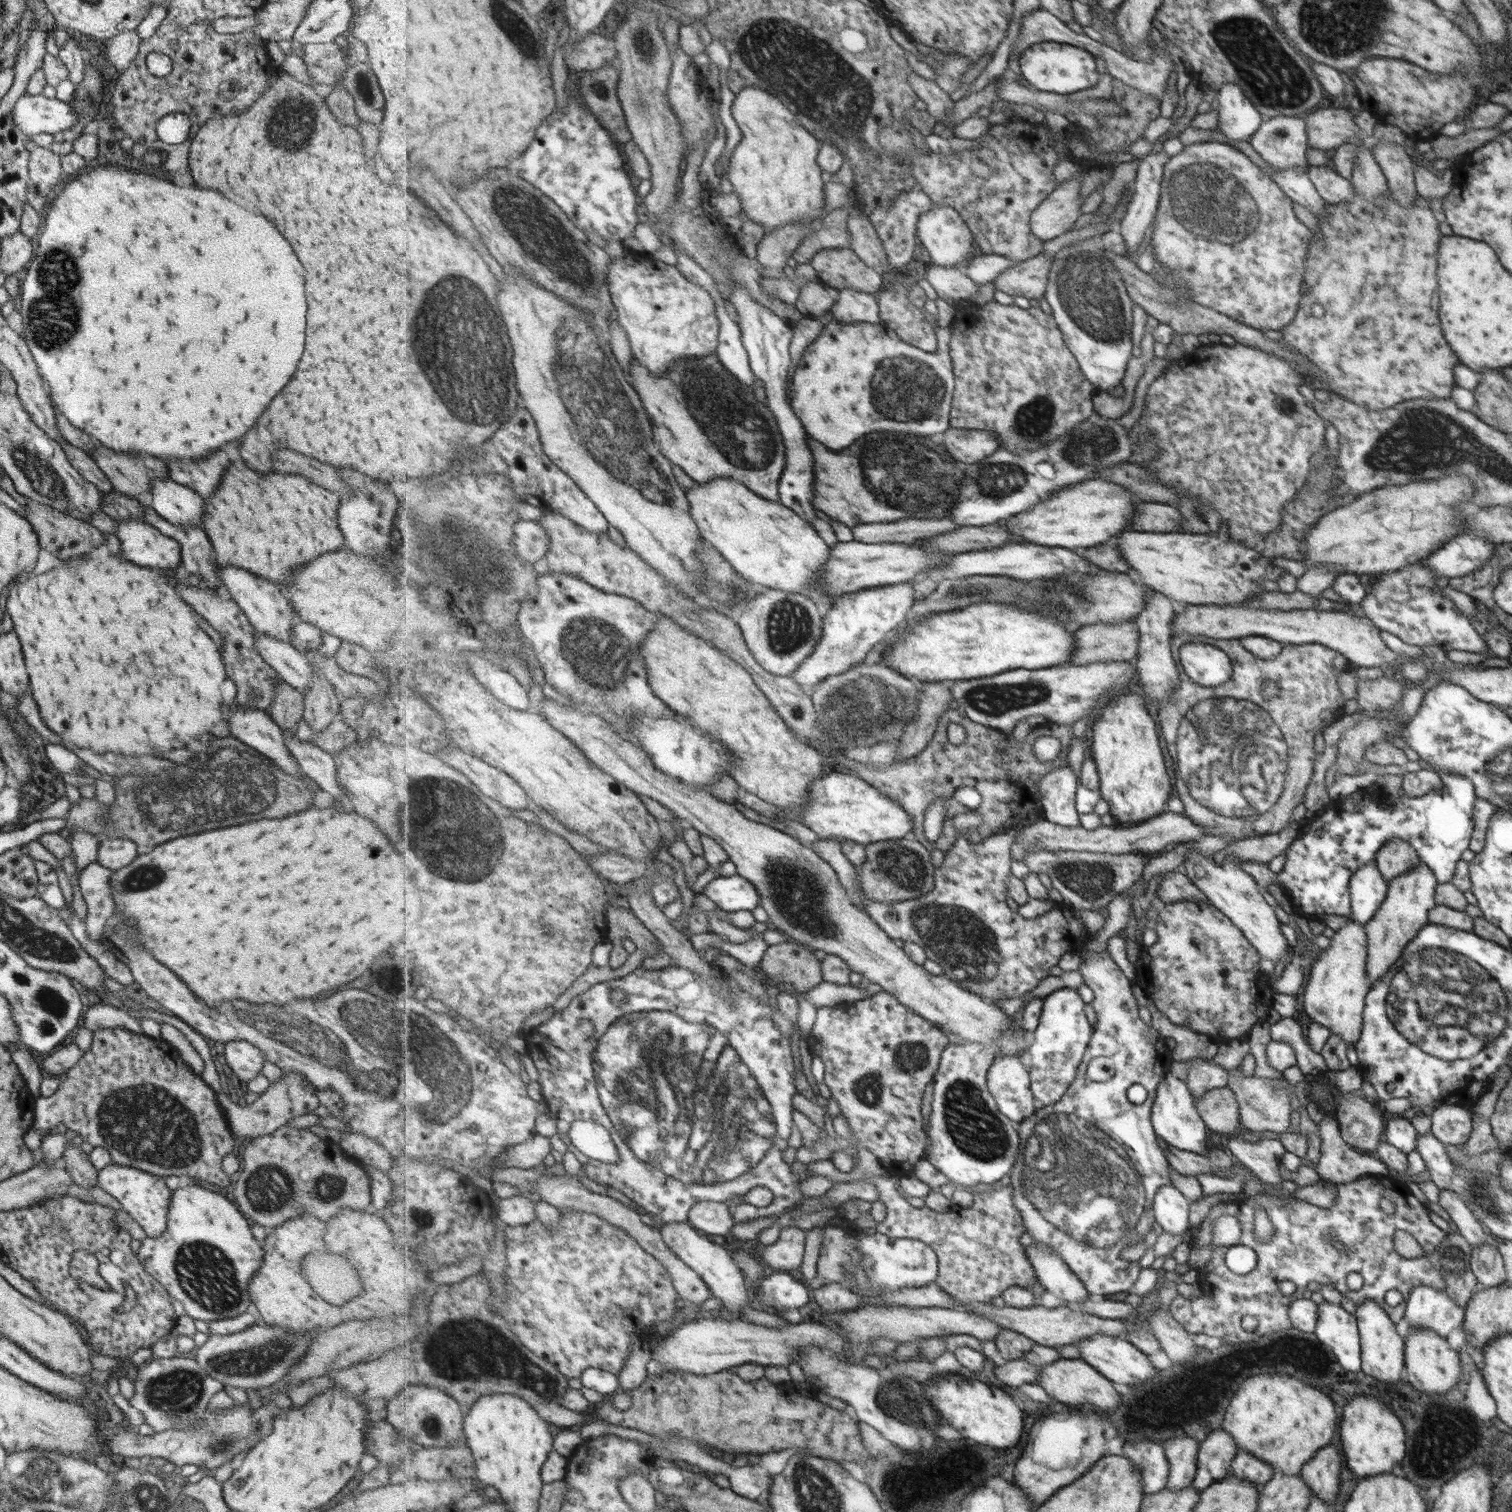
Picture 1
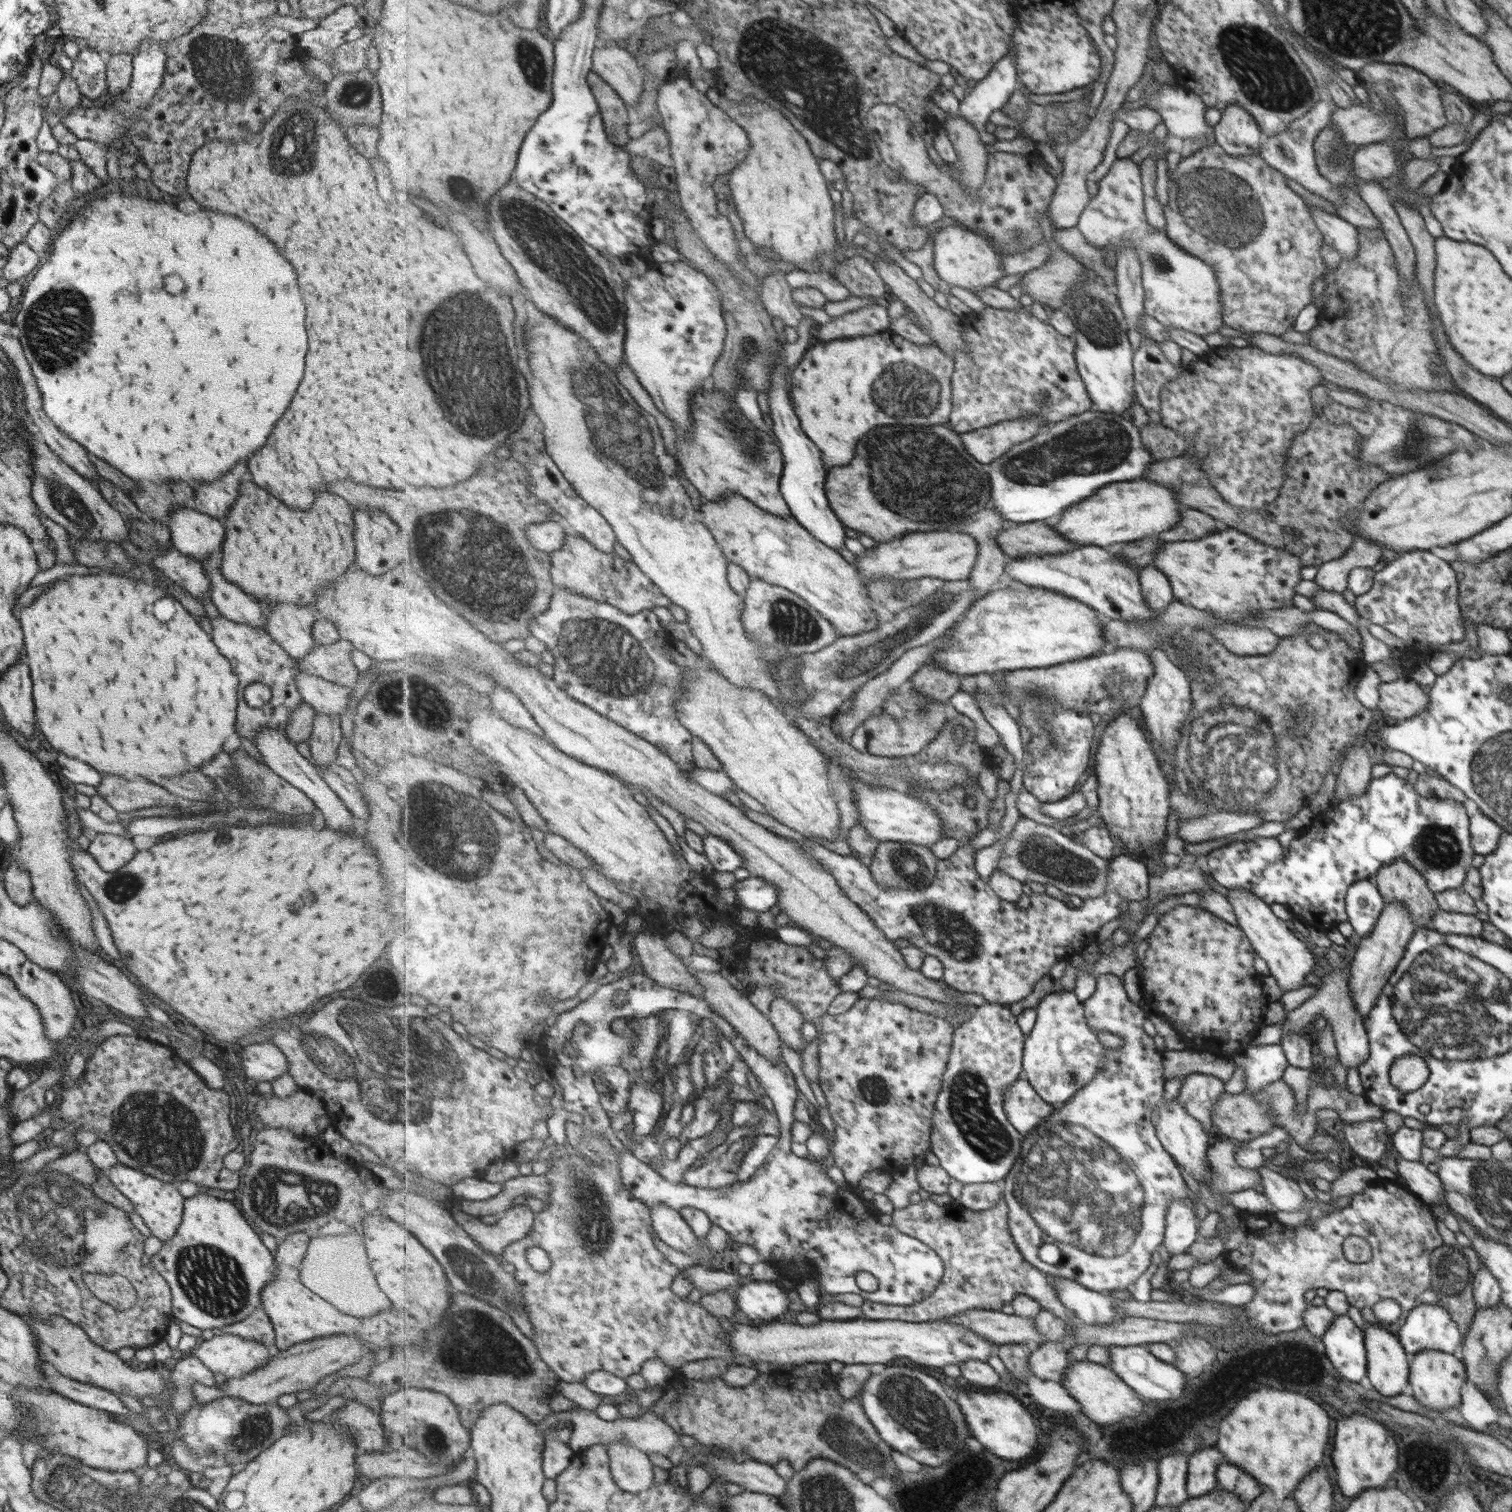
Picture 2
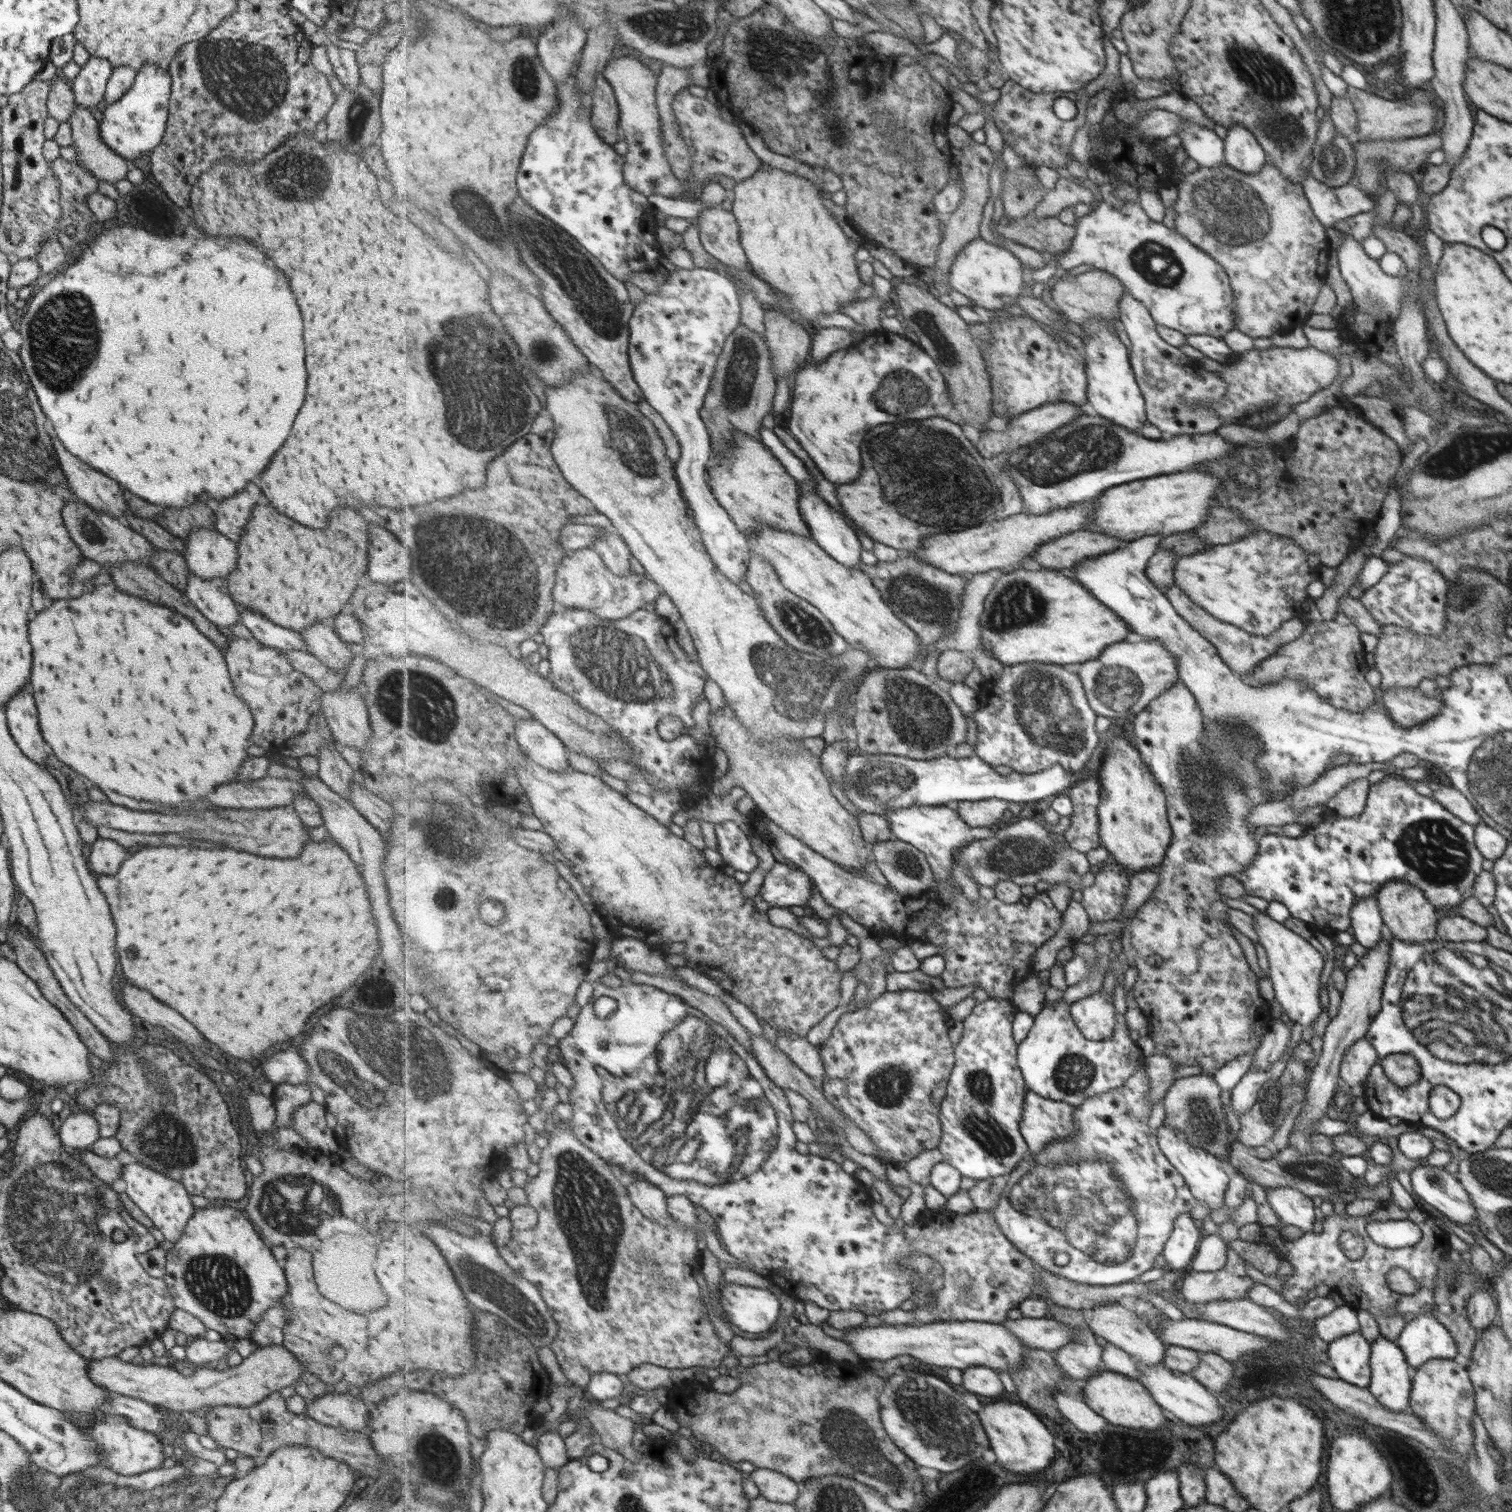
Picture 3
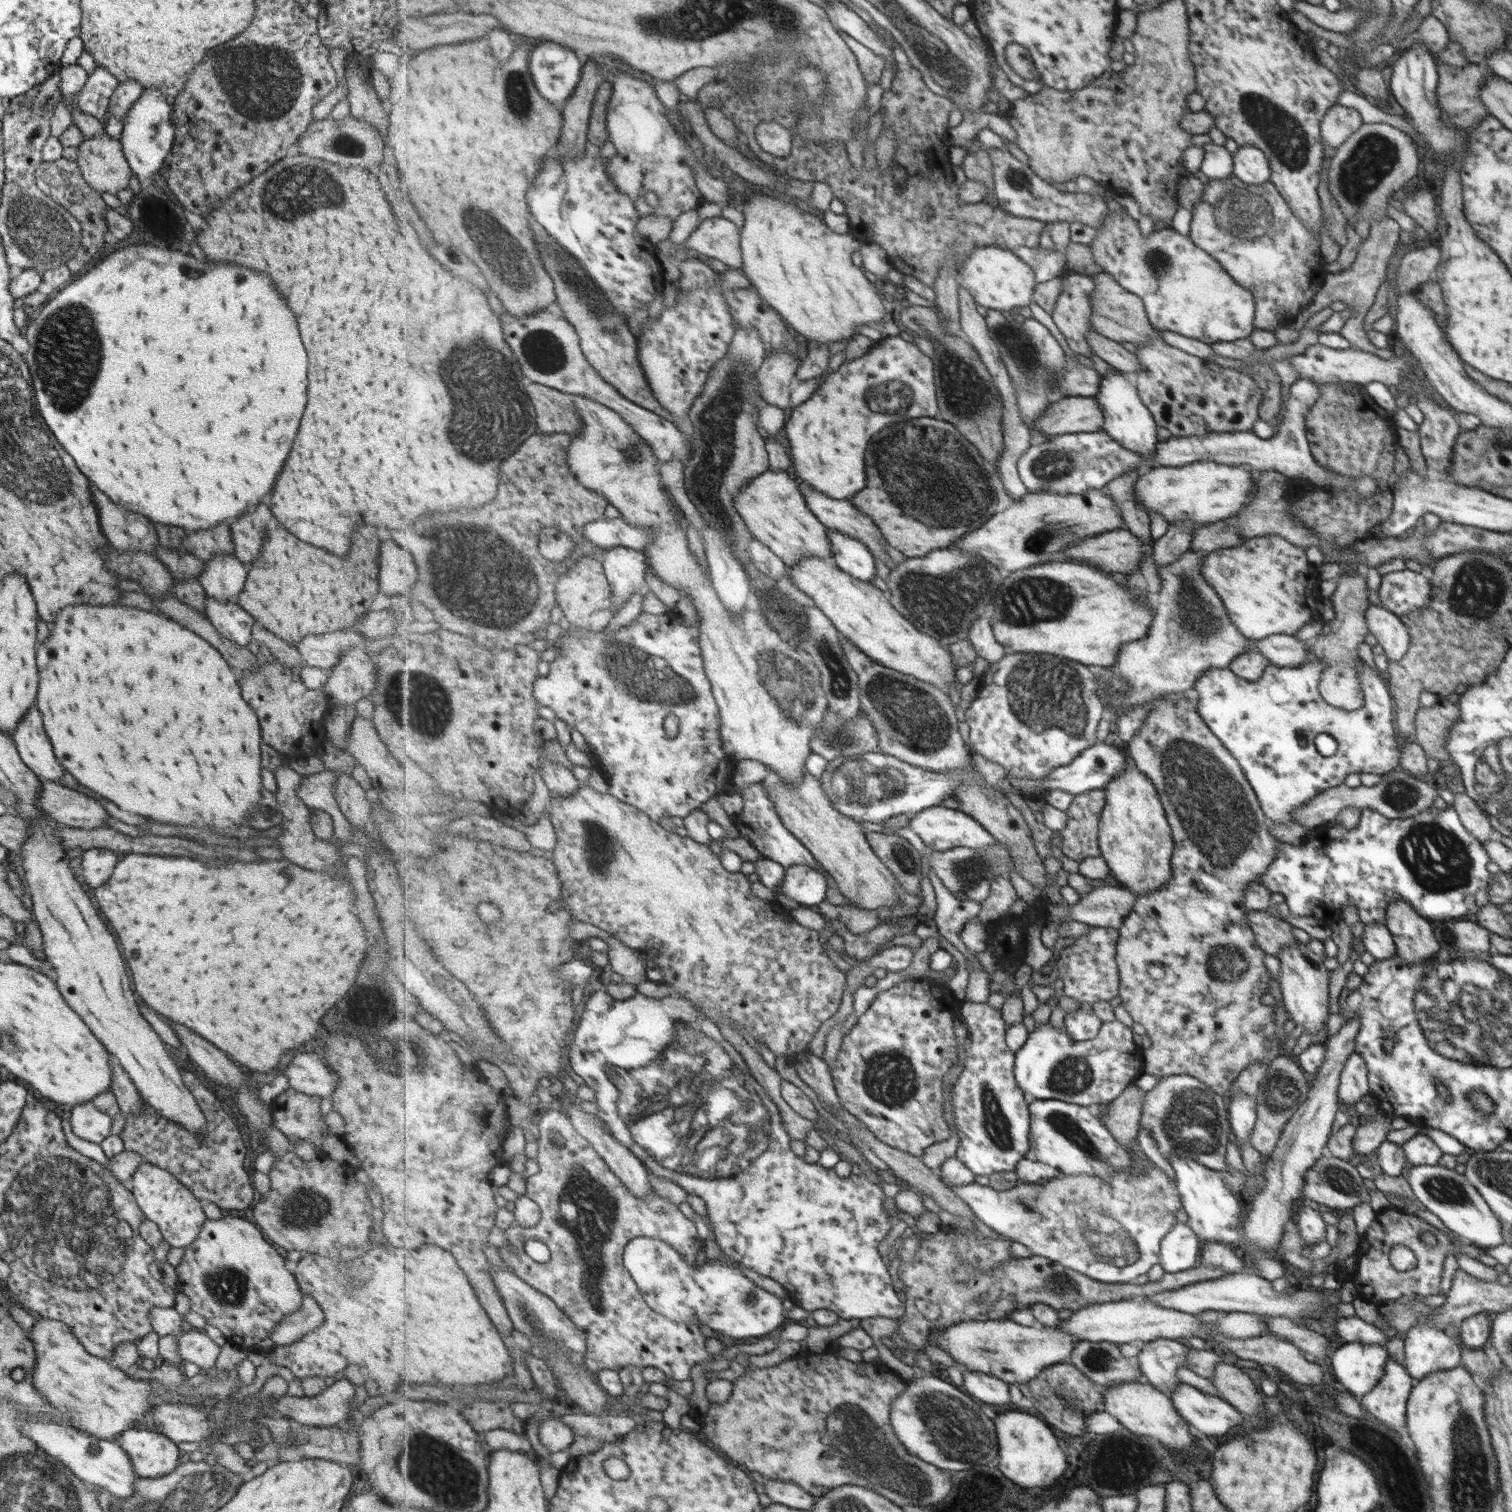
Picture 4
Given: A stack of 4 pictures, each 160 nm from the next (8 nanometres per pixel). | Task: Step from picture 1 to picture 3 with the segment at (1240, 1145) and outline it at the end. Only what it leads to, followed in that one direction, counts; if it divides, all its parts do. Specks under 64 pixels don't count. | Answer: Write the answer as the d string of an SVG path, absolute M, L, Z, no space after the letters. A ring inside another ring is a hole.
M1286 1186L1266 1188L1265 1193L1280 1224L1291 1224L1303 1232L1311 1231L1315 1216L1311 1198Z

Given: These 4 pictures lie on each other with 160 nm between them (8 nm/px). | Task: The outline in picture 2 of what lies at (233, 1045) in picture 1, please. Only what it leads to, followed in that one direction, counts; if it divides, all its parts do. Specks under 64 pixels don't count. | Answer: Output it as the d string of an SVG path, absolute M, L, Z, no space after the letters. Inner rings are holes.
M249 1043L241 1048L241 1068L247 1078L255 1081L270 1082L276 1076L287 1074L287 1059L271 1043Z

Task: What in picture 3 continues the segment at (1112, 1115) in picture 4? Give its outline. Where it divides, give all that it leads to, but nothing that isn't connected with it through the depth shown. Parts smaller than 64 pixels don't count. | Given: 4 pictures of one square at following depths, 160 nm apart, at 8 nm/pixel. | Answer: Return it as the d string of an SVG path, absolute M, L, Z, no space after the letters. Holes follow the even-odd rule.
M1154 1054L1143 1058L1147 1065L1148 1078L1151 1080L1151 1085L1148 1092L1148 1103L1151 1106L1156 1103L1167 1092L1169 1086L1176 1079L1173 1075L1178 1068L1171 1060L1167 1060L1167 1056L1163 1054Z

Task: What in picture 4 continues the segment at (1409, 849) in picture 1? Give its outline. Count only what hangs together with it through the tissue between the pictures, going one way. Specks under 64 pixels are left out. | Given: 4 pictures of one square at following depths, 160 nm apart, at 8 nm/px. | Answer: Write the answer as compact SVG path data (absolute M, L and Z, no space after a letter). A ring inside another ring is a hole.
M1406 900L1393 901L1384 912L1384 925L1392 933L1396 945L1396 954L1408 965L1428 962L1439 952L1439 941L1431 931L1429 920L1417 914L1417 911Z

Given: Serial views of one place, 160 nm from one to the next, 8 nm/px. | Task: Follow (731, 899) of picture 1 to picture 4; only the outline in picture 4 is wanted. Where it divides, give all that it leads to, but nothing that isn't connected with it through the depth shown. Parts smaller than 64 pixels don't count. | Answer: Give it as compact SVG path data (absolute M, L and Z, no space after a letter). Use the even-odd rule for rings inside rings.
M807 865L789 867L779 892L801 906L821 904L828 896L827 872Z

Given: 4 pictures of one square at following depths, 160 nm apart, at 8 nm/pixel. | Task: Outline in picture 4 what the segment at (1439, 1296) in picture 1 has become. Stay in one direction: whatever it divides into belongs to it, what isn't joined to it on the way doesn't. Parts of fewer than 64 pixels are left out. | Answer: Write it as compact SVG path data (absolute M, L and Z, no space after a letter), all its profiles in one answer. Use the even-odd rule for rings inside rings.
M1417 1323L1404 1334L1404 1364L1413 1378L1423 1378L1428 1372L1457 1367L1460 1348L1442 1330Z

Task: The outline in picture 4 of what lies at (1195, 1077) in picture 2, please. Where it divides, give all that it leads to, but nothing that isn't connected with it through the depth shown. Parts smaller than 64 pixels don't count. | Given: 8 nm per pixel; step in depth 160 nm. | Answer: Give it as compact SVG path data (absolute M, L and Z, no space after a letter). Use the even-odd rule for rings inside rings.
M1180 1074L1162 1077L1151 1090L1144 1092L1139 1126L1148 1131L1166 1160L1176 1154L1221 1172L1225 1170L1225 1147L1231 1132L1227 1117L1223 1096L1217 1096L1200 1079Z

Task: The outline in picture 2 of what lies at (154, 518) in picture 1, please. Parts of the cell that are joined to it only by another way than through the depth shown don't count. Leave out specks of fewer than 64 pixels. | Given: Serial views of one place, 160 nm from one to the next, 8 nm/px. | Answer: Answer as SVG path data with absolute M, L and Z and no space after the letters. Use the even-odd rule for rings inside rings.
M215 560L201 561L209 583L210 601L227 620L264 630L264 615L253 598L245 594L237 585L229 584L220 574Z

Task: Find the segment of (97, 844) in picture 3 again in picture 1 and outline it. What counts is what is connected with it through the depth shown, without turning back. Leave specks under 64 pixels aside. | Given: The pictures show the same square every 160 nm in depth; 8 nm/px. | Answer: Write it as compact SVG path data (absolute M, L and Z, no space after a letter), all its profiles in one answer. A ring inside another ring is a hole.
M105 838L99 841L96 862L117 870L137 856L137 845L127 838Z

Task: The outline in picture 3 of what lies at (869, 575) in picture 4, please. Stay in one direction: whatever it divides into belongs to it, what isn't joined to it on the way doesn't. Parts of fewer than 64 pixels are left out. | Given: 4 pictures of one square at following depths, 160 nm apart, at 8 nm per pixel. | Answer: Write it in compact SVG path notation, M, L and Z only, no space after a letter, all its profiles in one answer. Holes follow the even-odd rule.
M798 483L801 500L801 511L804 512L805 522L809 524L809 529L813 534L813 540L819 546L823 547L825 552L833 559L837 559L841 564L853 568L853 570L860 570L859 562L862 561L863 546L861 540L857 538L855 530L845 522L845 518L831 506L827 504L821 496L818 496L811 488L811 485L803 485Z

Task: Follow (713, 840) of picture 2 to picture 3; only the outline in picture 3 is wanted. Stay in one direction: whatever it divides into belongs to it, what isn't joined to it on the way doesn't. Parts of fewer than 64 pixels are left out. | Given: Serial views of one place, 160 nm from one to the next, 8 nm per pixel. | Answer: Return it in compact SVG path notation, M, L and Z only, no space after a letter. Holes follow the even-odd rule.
M733 821L717 823L717 851L725 864L736 870L753 872L759 866L759 858L753 854L749 835Z

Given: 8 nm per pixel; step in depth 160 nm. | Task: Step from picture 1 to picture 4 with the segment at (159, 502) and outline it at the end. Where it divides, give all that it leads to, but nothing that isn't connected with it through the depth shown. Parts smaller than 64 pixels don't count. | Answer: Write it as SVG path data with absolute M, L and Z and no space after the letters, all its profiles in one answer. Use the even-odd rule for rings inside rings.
M215 553L204 564L197 582L205 596L236 604L248 568L237 557L227 553Z

